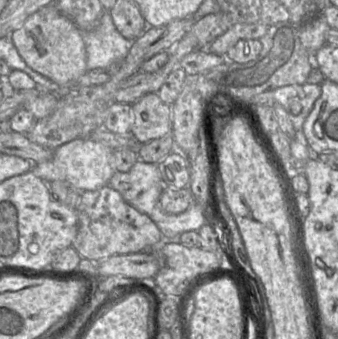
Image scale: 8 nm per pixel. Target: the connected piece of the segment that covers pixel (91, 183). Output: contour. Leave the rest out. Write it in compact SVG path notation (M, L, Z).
M74 139L54 150L51 160L33 164L32 172L45 181L65 181L80 192L94 191L108 185L115 173L113 151L103 143L91 139Z

